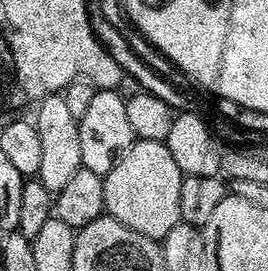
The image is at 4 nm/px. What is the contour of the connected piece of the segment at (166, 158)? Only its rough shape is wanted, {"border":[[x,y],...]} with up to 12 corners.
{"border":[[133,140],[103,174],[105,214],[162,239],[181,222],[165,142]]}

